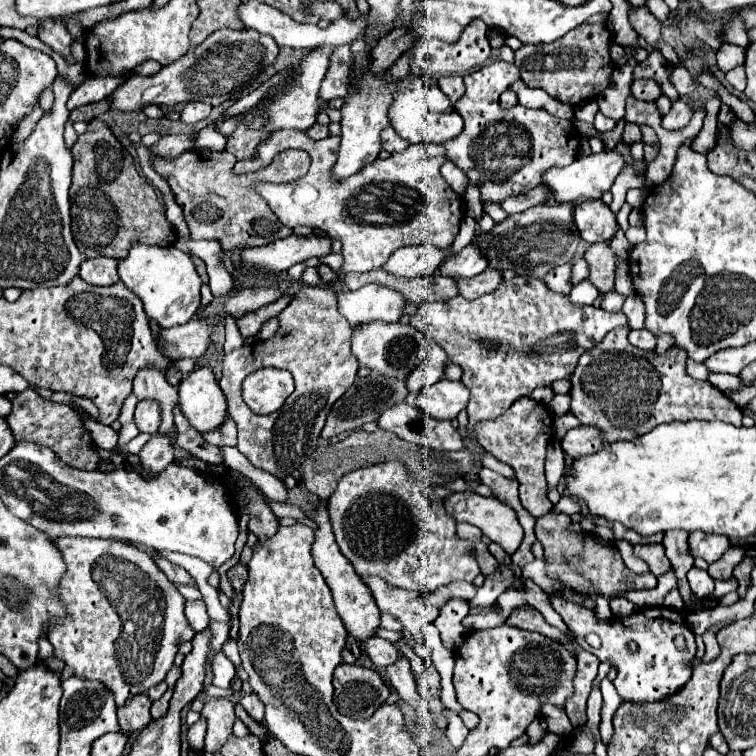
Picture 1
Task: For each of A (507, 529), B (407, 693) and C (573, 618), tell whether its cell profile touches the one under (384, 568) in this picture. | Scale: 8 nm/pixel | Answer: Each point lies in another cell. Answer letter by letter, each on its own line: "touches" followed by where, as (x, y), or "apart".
A: touches (446, 510)
B: apart
C: apart

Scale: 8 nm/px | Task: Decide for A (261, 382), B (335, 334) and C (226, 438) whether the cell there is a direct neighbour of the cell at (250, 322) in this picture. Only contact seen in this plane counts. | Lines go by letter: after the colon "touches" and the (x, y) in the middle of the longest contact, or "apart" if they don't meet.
A: apart
B: touches (286, 306)
C: apart

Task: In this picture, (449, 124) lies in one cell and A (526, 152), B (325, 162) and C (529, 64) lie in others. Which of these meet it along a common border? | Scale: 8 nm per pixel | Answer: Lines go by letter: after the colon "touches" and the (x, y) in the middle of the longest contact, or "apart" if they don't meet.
A: touches (462, 126)
B: touches (427, 142)
C: apart

